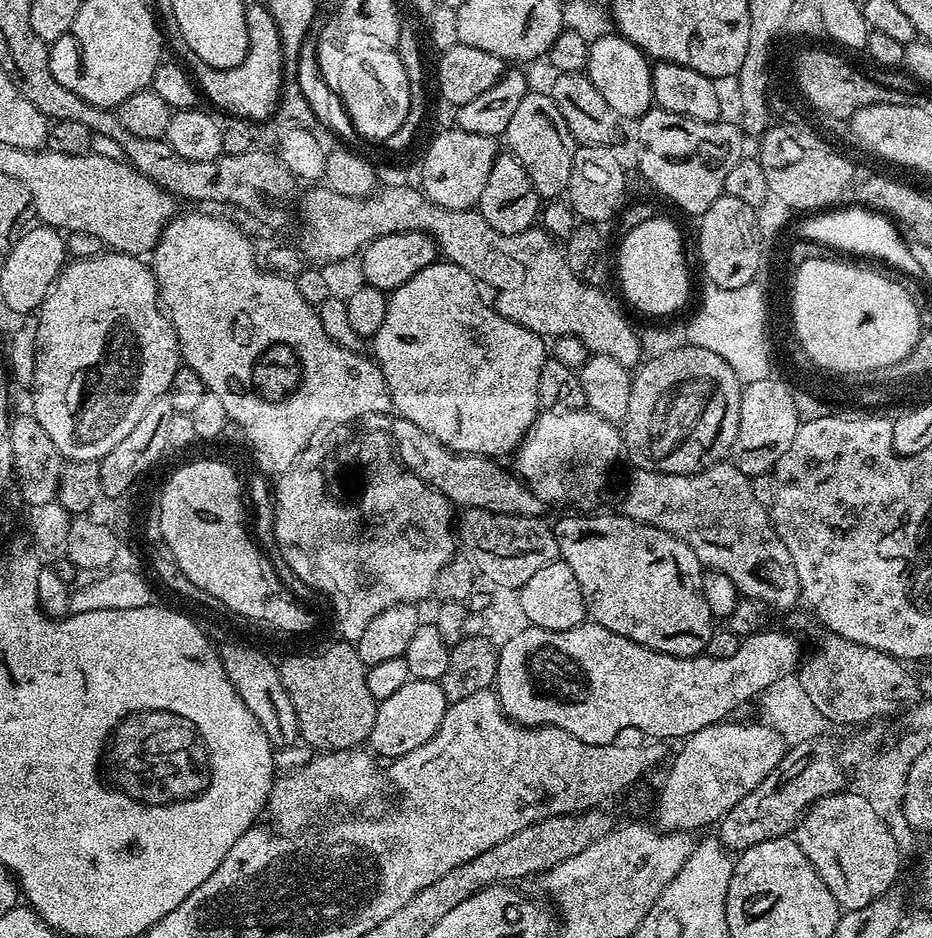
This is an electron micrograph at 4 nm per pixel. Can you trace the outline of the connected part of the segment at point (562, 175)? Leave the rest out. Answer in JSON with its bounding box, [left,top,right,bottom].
[503,91,578,202]

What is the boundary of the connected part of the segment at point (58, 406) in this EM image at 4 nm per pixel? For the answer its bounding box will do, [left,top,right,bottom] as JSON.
[30,250,182,461]

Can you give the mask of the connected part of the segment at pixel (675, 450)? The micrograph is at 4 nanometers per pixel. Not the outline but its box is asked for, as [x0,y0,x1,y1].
[622,344,742,476]

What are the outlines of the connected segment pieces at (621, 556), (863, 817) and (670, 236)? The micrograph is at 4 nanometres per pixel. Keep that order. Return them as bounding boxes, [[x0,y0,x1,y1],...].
[[554,514,714,656],[794,790,900,910],[619,215,688,316]]

